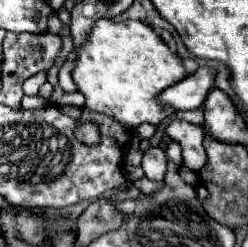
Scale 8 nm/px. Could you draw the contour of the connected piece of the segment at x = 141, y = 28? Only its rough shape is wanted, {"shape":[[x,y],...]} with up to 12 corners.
{"shape":[[97,20],[73,80],[93,112],[133,130],[173,112],[185,76],[141,20]]}

